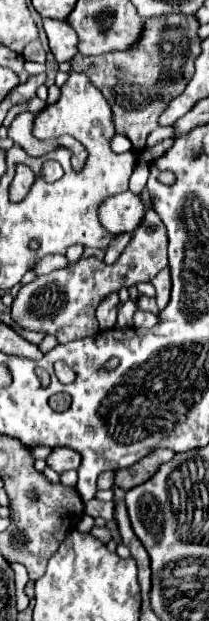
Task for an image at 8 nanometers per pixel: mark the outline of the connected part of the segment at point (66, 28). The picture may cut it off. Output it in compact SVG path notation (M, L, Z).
M44 20L44 32L50 40L50 50L56 58L56 62L68 62L74 58L76 44L78 44L78 36L76 32L70 28L70 24L58 22L58 20Z

